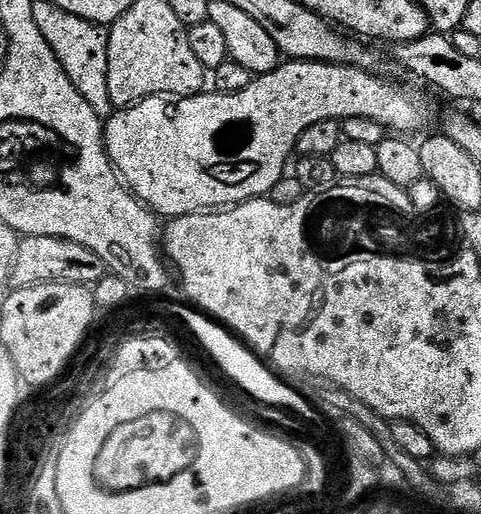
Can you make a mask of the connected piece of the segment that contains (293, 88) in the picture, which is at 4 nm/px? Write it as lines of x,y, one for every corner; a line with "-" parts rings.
288,60
281,63
273,71
260,73
245,87
245,91
236,93
221,93
218,91
204,91
196,93
193,97
180,97
178,99
168,99
166,96
146,97
143,101
136,101
130,107
120,108
112,112
106,118
103,131
103,140
107,147
107,158
114,165
116,173
119,174
124,185
151,210
152,213
163,219
174,219
184,217
190,213
202,213
214,210
216,207
230,207
238,205
241,201
254,201
257,197
267,197
271,188
285,176
283,169
292,160
295,153
297,139
301,139
301,131
306,131
308,127
313,127
313,123
321,123
321,119
330,121
345,122
351,117
371,118
381,123
384,130
403,131
399,129
423,129
431,121
431,105
419,93
414,93
411,89
406,89
403,85
394,85
391,81
386,81
383,77
378,77
378,72
370,69
358,69
356,65
331,65
327,61
293,61

